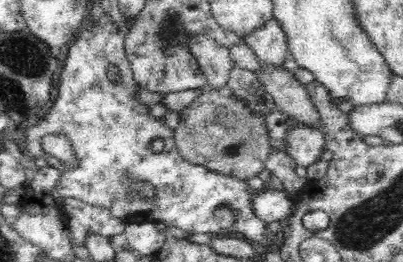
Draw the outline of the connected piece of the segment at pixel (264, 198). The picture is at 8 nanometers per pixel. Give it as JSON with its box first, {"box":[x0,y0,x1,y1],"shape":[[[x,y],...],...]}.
{"box":[252,189,293,224],"shape":[[[279,189],[261,191],[252,202],[255,216],[267,224],[285,219],[293,206],[291,194],[285,190],[279,191]]]}

